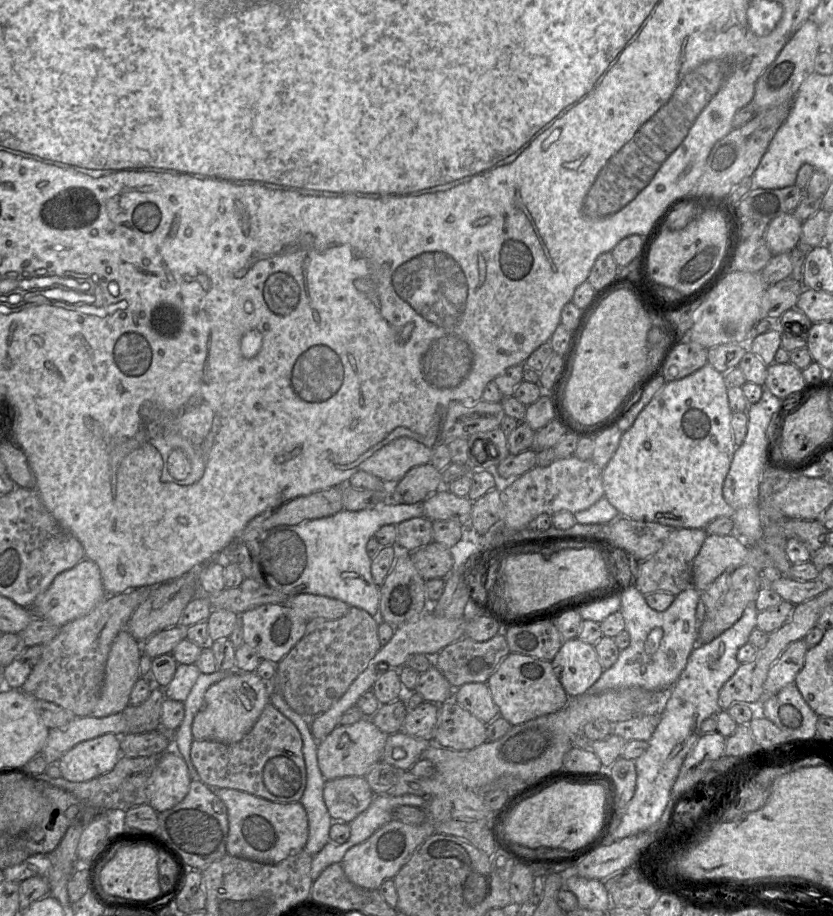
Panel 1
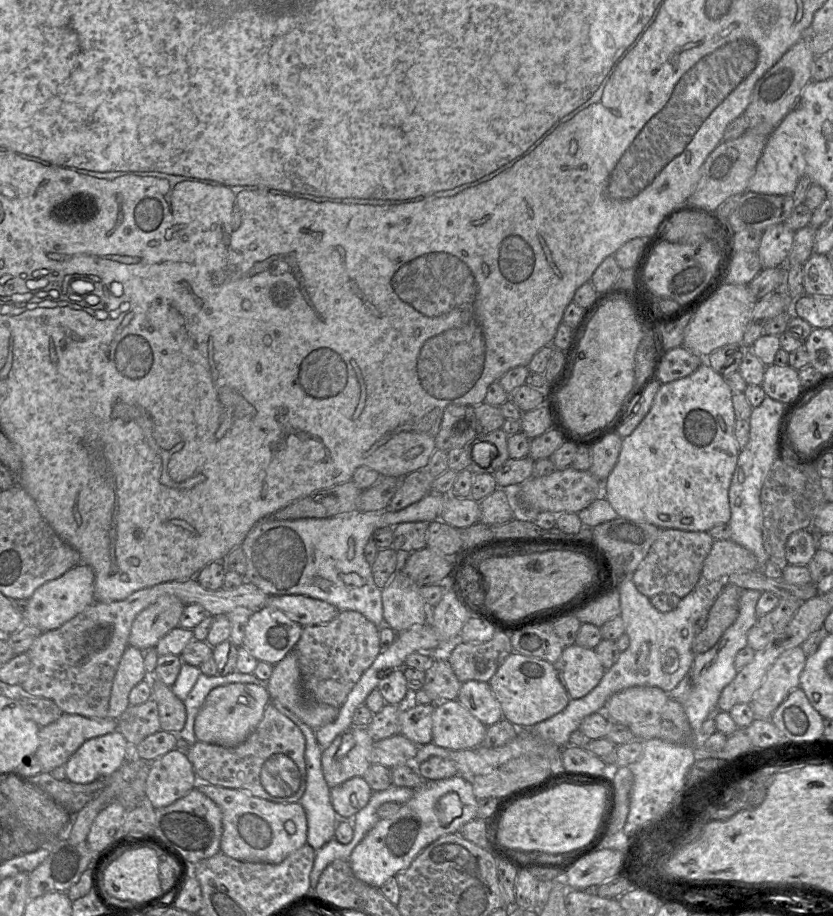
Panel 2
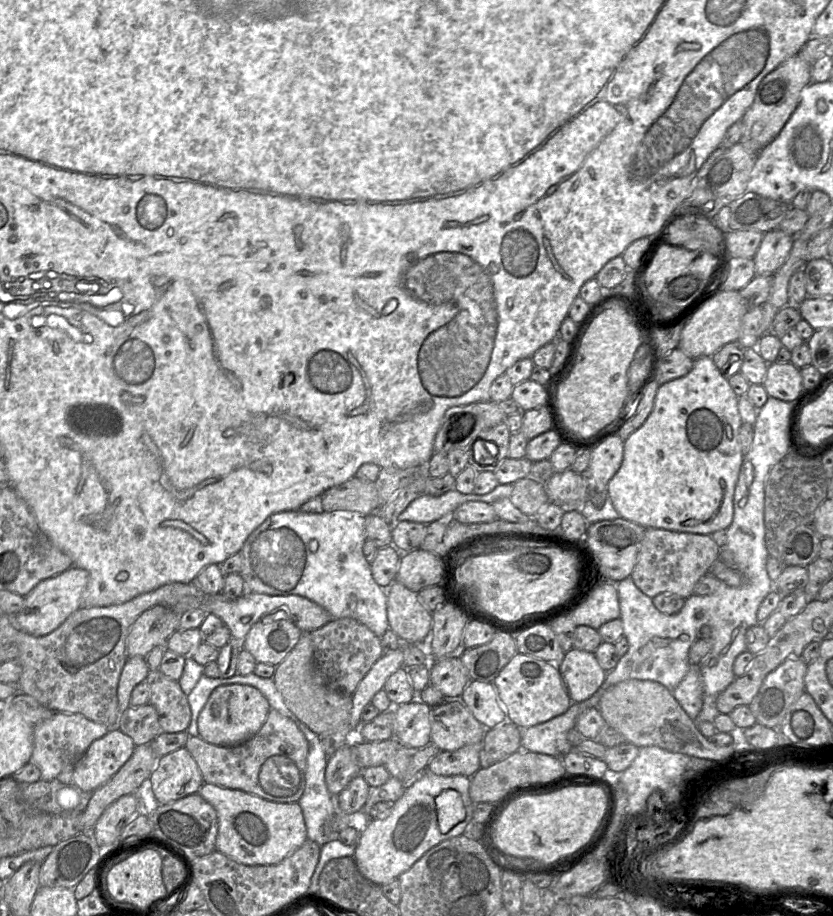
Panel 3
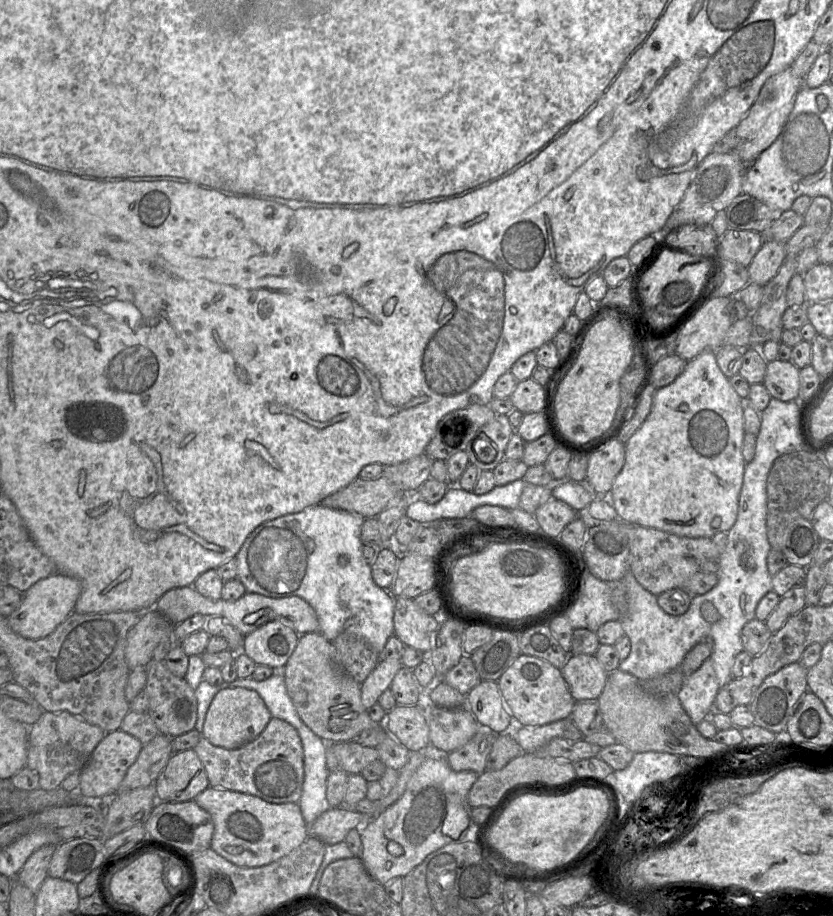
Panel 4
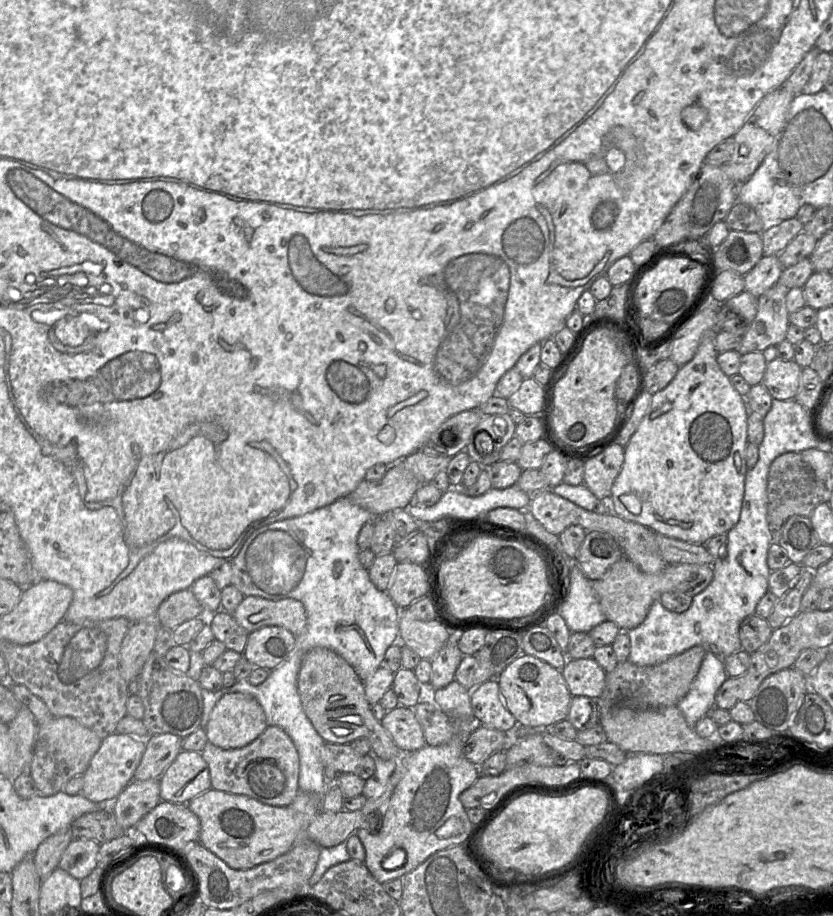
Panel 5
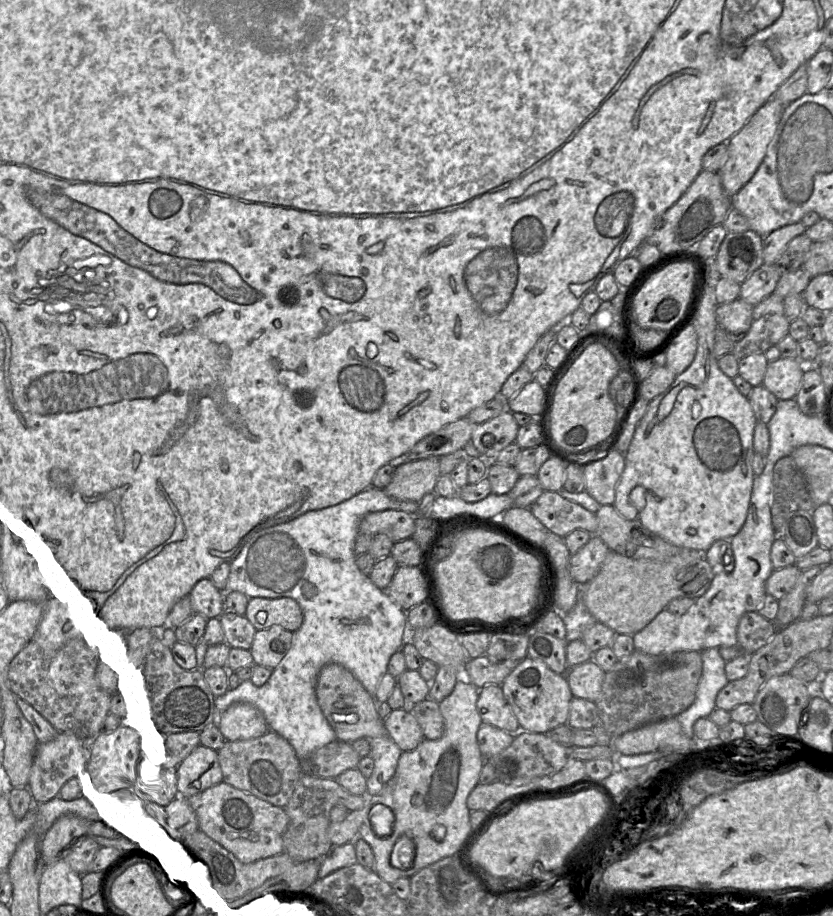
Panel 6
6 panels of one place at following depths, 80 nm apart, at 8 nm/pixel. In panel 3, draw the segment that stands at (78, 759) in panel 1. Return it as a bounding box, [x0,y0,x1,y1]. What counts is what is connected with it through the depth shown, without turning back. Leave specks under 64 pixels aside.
[73,727,136,793]

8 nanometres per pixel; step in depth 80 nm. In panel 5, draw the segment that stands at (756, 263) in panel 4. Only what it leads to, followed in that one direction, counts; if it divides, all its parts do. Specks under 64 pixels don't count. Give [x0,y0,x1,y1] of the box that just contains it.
[744,255,783,297]

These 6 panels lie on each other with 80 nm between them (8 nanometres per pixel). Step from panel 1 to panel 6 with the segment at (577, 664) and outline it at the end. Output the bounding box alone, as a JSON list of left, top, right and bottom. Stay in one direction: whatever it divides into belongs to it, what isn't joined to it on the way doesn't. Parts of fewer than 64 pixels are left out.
[566,659,605,701]

